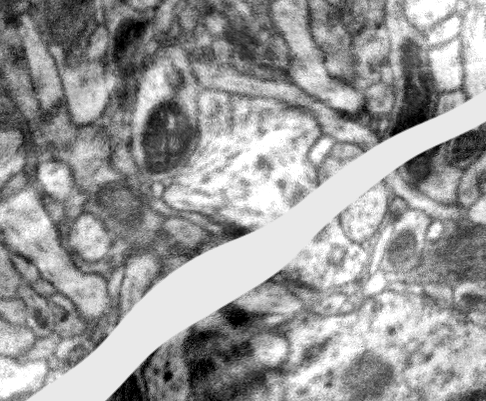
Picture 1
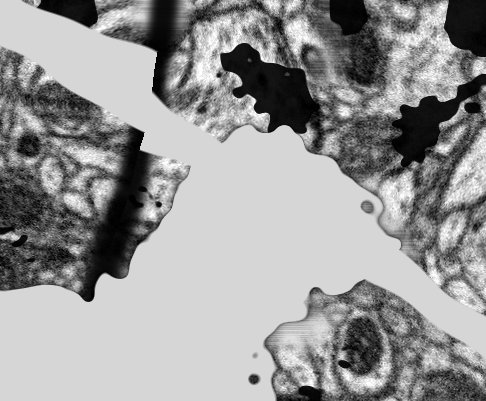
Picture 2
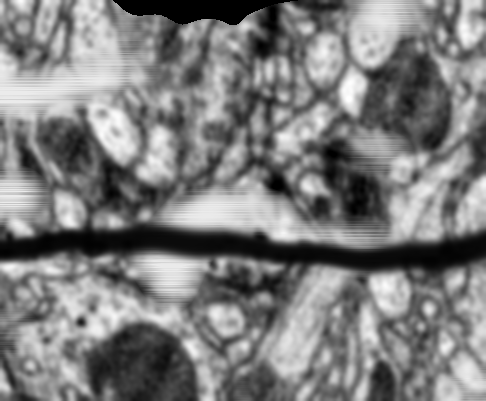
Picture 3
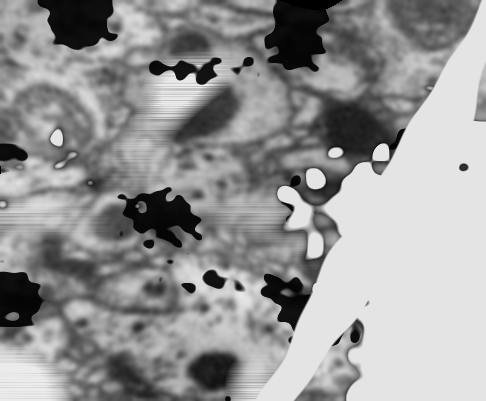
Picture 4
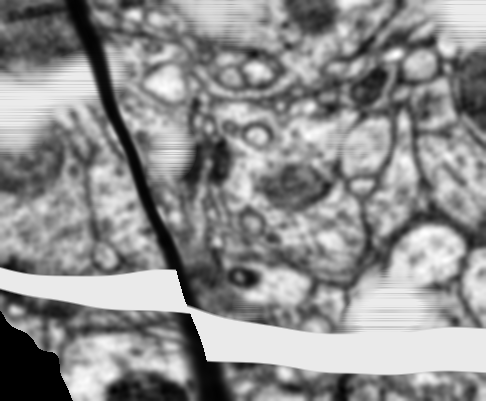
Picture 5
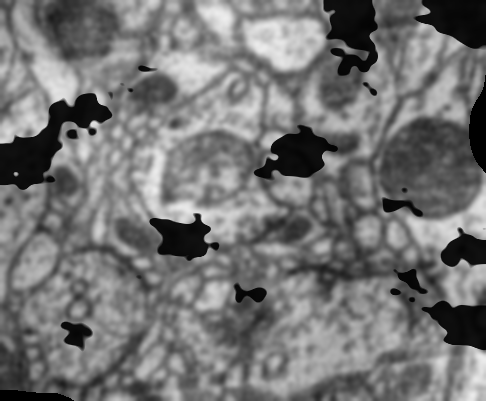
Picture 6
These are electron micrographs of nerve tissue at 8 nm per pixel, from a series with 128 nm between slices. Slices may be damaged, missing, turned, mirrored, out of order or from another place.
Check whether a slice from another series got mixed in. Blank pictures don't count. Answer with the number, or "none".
4

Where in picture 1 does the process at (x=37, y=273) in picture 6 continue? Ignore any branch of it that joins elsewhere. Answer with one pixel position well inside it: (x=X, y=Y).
(x=87, y=238)

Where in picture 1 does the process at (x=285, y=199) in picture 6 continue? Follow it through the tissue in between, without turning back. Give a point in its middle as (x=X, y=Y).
(x=361, y=214)

